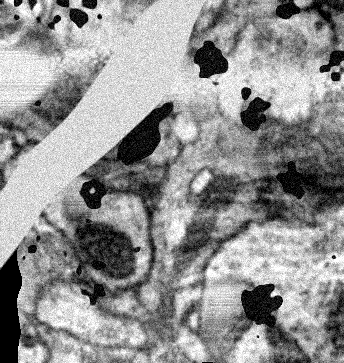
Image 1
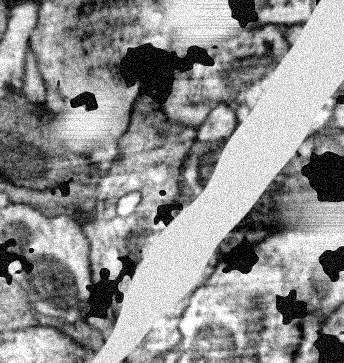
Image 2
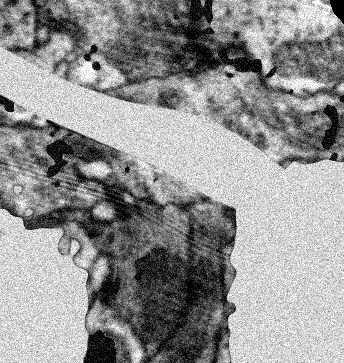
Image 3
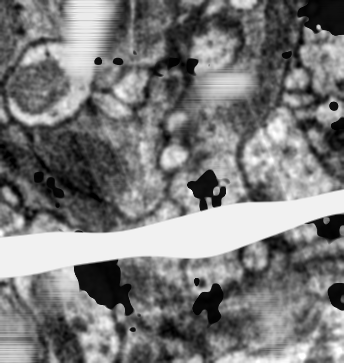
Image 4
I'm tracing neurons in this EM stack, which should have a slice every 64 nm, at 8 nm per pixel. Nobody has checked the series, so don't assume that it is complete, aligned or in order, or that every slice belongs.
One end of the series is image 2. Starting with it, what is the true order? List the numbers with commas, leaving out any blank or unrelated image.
2, 1, 3, 4

